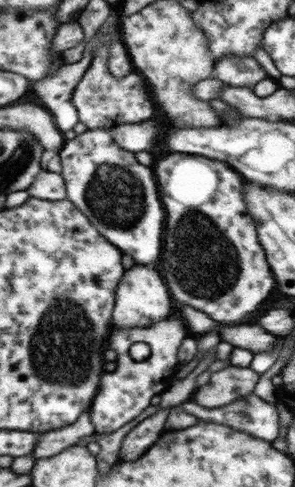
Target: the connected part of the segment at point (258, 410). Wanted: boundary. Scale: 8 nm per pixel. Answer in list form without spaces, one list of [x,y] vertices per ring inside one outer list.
[[[253,392],[241,401],[219,409],[207,409],[197,403],[183,403],[181,409],[197,420],[229,425],[268,442],[279,437],[279,415],[276,405],[262,400]]]

